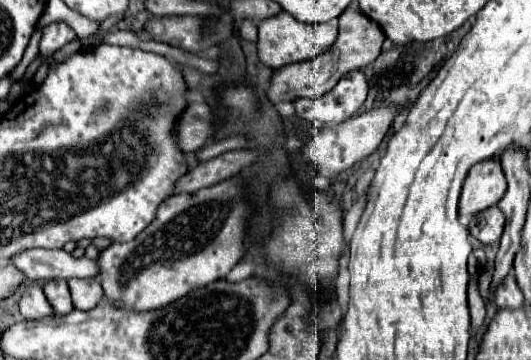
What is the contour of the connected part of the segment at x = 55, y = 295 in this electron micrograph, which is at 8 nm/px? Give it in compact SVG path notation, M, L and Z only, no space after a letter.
M49 280L45 286L45 296L57 314L69 314L73 308L69 286L65 280Z

